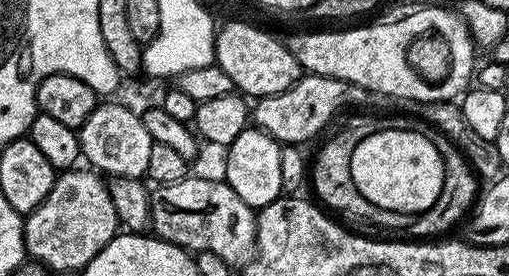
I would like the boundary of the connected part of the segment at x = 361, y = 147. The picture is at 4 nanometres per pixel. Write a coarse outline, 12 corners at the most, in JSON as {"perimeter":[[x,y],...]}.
{"perimeter":[[419,129],[353,150],[357,189],[418,215],[443,188],[441,153]]}

